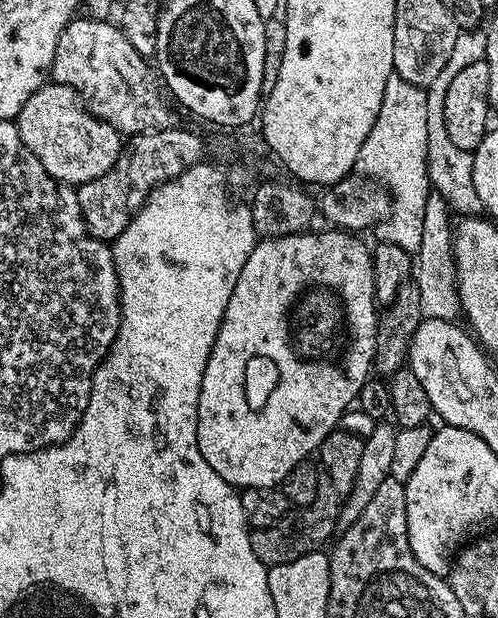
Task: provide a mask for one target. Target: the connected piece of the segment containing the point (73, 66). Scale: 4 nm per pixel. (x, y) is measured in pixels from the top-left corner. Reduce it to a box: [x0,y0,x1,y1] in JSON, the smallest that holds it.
[51,18,173,136]

